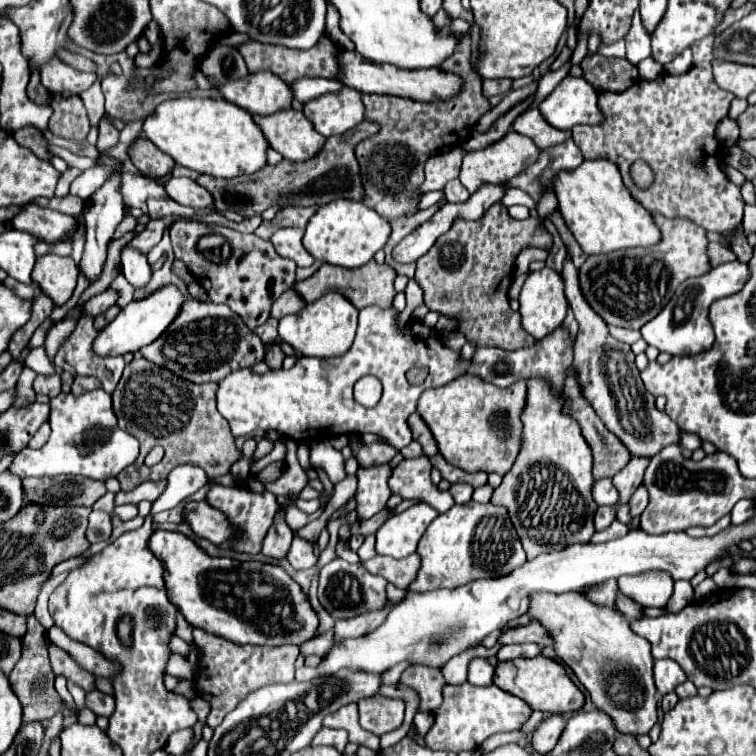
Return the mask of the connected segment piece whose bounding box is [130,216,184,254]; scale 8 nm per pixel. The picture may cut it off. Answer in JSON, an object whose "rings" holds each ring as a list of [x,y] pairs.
{"rings":[[[166,216],[166,218],[158,218],[158,220],[150,220],[146,230],[142,230],[130,244],[136,246],[140,252],[148,252],[152,246],[156,246],[162,240],[164,230],[168,230],[174,222],[184,220],[184,216]]]}

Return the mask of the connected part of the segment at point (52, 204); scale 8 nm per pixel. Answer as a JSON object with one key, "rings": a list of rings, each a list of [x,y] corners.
{"rings":[[[68,194],[64,198],[54,196],[54,198],[46,200],[46,206],[52,208],[52,210],[58,210],[58,212],[64,212],[68,216],[74,216],[74,214],[78,214],[78,212],[84,210],[84,200],[78,198],[78,196],[72,196],[72,194]]]}

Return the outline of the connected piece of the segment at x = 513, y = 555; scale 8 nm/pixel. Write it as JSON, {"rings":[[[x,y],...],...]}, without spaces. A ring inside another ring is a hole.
{"rings":[[[470,500],[468,504],[454,504],[448,512],[440,514],[432,520],[428,530],[418,542],[416,554],[420,556],[420,570],[414,578],[414,582],[408,586],[410,592],[428,592],[438,588],[456,588],[464,586],[468,582],[480,580],[480,578],[500,578],[510,574],[514,568],[526,562],[526,552],[522,550],[522,544],[518,540],[518,534],[510,522],[508,512],[502,506],[494,504],[478,504]]]}

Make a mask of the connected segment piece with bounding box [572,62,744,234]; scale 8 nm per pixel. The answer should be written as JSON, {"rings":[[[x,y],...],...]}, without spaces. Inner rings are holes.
{"rings":[[[702,62],[692,66],[690,72],[682,76],[660,74],[656,80],[638,80],[624,92],[602,92],[598,98],[598,108],[602,112],[602,122],[588,126],[580,124],[572,128],[572,138],[580,146],[586,160],[606,158],[612,160],[622,174],[624,186],[630,190],[632,198],[640,206],[652,212],[660,212],[666,218],[688,218],[690,222],[702,226],[708,232],[730,234],[742,222],[744,200],[740,196],[740,188],[732,184],[724,172],[720,170],[722,164],[722,148],[718,148],[714,130],[716,124],[728,116],[730,102],[734,100],[732,94],[720,90],[712,78],[712,64]],[[634,160],[646,160],[656,176],[654,184],[648,190],[640,190],[634,186],[630,178],[630,164]]]}

